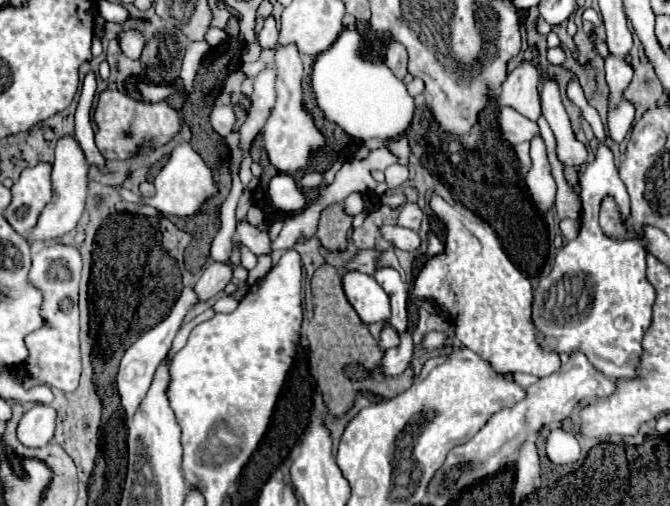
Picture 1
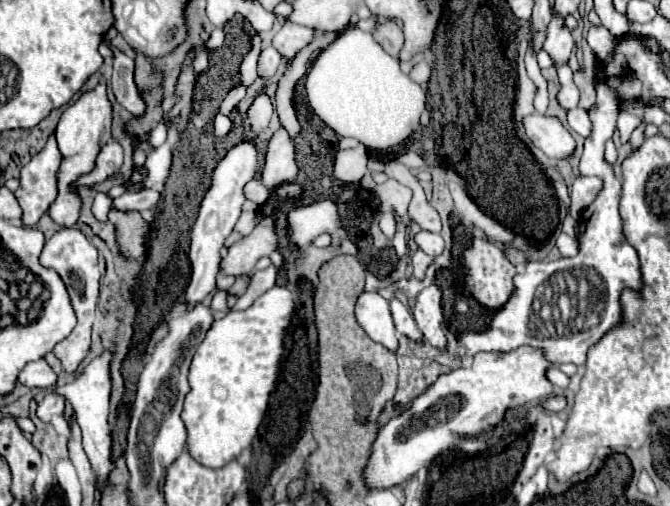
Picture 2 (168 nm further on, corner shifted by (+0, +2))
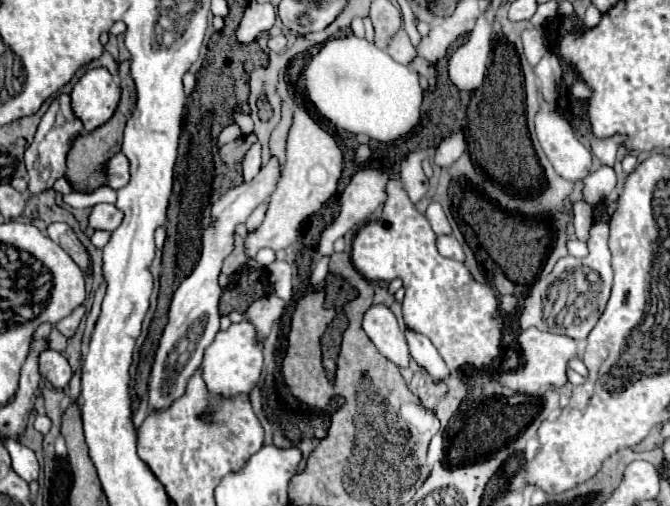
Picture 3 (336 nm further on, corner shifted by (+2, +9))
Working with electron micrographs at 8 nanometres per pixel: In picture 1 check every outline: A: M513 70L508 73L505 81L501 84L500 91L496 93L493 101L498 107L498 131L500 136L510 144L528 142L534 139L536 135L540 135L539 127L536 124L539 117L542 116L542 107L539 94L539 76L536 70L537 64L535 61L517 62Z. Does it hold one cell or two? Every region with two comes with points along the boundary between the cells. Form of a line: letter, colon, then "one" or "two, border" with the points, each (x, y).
A: two, border (498, 107), (509, 105), (535, 122)

